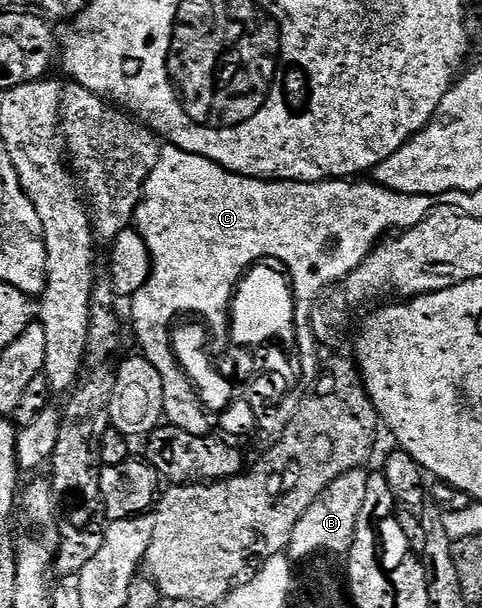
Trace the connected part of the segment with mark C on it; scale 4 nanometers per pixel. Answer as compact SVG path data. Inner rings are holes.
M165 144L160 150L160 158L154 167L154 171L150 171L150 175L144 184L144 193L140 197L140 205L136 209L134 218L135 232L140 234L141 239L146 243L148 254L152 260L152 271L148 274L146 283L137 293L132 294L130 304L132 304L132 329L136 332L136 341L140 344L139 352L150 363L154 363L154 367L158 371L158 375L162 375L162 391L164 392L164 416L167 424L176 425L182 431L190 431L199 437L204 434L204 417L200 417L200 409L196 409L196 401L192 397L192 393L188 390L188 385L184 385L184 379L176 372L172 357L169 357L168 346L166 341L166 325L172 323L176 308L184 306L192 306L194 311L207 313L207 315L224 315L228 305L228 293L233 291L234 285L238 283L238 275L244 266L249 262L263 262L264 258L271 257L282 259L284 263L291 266L291 273L300 281L296 284L296 290L300 291L300 297L303 303L300 304L299 324L304 327L304 337L309 337L312 333L310 324L310 305L309 290L305 283L308 281L336 281L349 277L358 266L363 263L370 255L373 245L377 244L385 235L391 234L393 231L403 231L413 229L418 223L422 223L422 219L427 213L437 208L437 198L427 197L426 195L406 195L405 193L389 193L387 189L381 185L373 183L371 180L361 180L359 183L353 183L348 179L329 179L327 181L269 181L258 177L244 177L240 173L232 173L228 169L223 169L218 163L214 163L210 159L206 159L202 155L194 155L190 151L182 151L177 145Z

